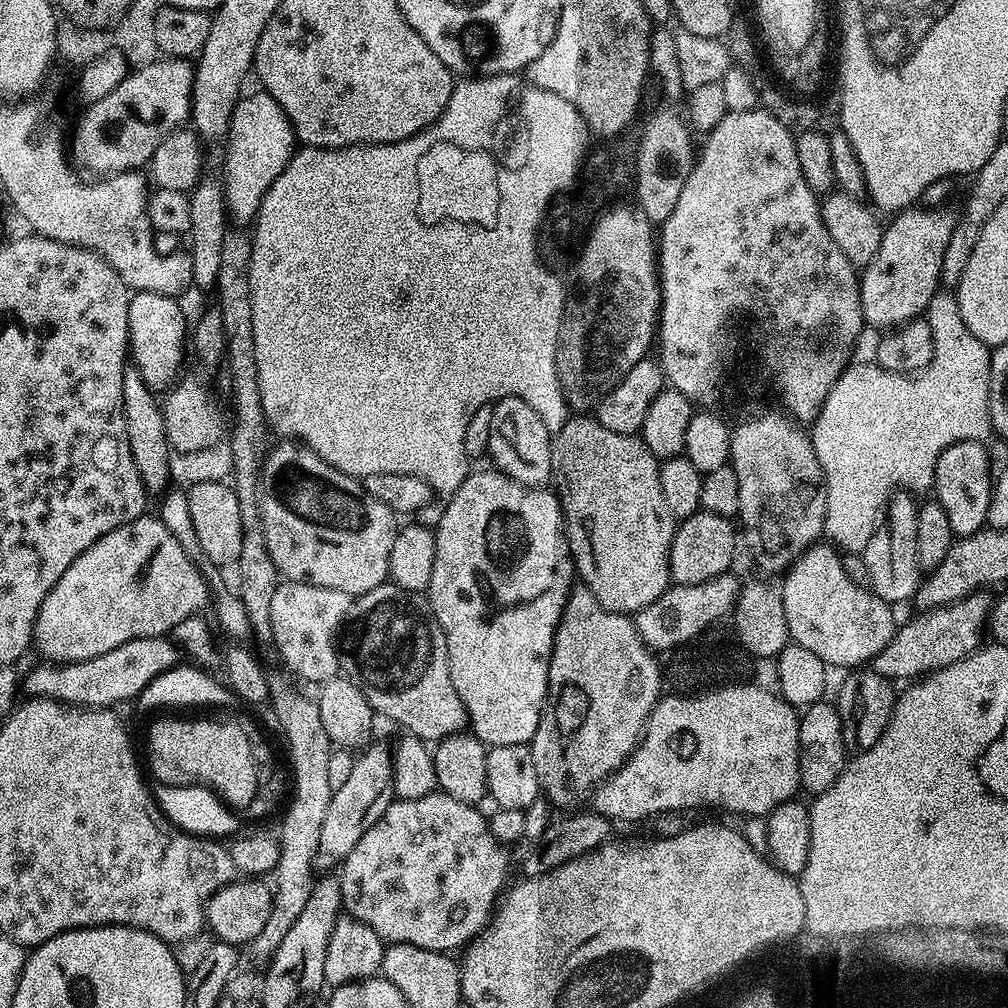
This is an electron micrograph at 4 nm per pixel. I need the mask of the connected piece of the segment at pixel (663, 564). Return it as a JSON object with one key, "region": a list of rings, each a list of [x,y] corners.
{"region":[[[576,414],[564,423],[560,432],[555,433],[552,441],[552,475],[555,491],[560,497],[560,509],[564,512],[564,527],[568,529],[568,545],[572,551],[572,562],[579,579],[580,576],[584,579],[581,580],[583,587],[589,588],[594,598],[598,598],[600,605],[611,612],[635,614],[641,612],[646,606],[650,606],[654,598],[658,598],[670,587],[668,574],[670,546],[678,523],[670,514],[670,509],[666,507],[666,498],[662,498],[660,464],[656,455],[645,446],[639,435],[614,434],[614,430],[606,430],[606,426],[599,424],[591,415]]]}

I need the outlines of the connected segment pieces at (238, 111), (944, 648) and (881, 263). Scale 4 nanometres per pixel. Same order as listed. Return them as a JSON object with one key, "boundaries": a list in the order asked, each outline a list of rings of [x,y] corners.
{"boundaries":[[[[255,90],[241,95],[234,106],[224,148],[224,203],[226,212],[233,221],[255,221],[262,206],[262,198],[270,186],[286,170],[290,158],[298,151],[296,132],[288,115],[274,102],[269,92]]],[[[984,590],[971,592],[944,608],[929,608],[905,624],[903,621],[888,645],[870,661],[871,671],[893,682],[912,682],[966,658],[981,647],[983,640],[980,639],[986,636],[994,603],[993,597],[988,597],[988,594]]],[[[920,207],[906,208],[887,221],[874,262],[863,265],[859,282],[864,319],[879,330],[891,330],[921,319],[927,313],[930,298],[941,287],[942,257],[950,234],[954,234],[957,213]]]]}

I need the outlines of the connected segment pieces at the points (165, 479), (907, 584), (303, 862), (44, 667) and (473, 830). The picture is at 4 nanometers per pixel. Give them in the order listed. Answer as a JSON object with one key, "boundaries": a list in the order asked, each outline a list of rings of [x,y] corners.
{"boundaries":[[[[128,366],[124,369],[122,406],[126,418],[126,434],[130,438],[130,454],[134,458],[134,466],[138,466],[138,474],[144,483],[145,493],[163,493],[173,479],[164,409],[157,393],[143,380],[142,374],[135,366]]],[[[903,490],[892,493],[886,505],[886,519],[882,527],[873,532],[862,553],[868,570],[869,589],[893,606],[899,605],[898,602],[911,601],[922,579],[922,571],[918,567],[918,504],[912,500],[915,500],[913,493]]],[[[288,684],[271,685],[270,710],[281,722],[280,732],[289,744],[288,756],[292,759],[290,772],[290,796],[292,801],[284,812],[284,821],[280,824],[278,839],[280,857],[274,873],[274,891],[272,893],[272,909],[266,926],[256,938],[250,941],[252,956],[261,962],[272,959],[274,950],[278,950],[282,938],[286,938],[290,926],[294,926],[294,918],[302,914],[302,906],[306,906],[306,898],[310,898],[310,890],[314,883],[316,868],[316,851],[318,837],[322,831],[322,821],[326,818],[326,806],[330,806],[332,789],[329,785],[329,761],[334,745],[326,734],[326,726],[322,726],[320,711],[313,697],[303,696]]],[[[151,636],[150,638],[134,638],[130,642],[126,642],[122,646],[118,646],[118,650],[110,650],[110,654],[98,654],[98,658],[90,658],[89,660],[83,660],[77,664],[54,664],[51,662],[40,662],[40,665],[29,674],[28,677],[23,677],[22,688],[28,691],[27,695],[32,698],[43,698],[45,700],[59,700],[62,704],[71,704],[78,708],[103,708],[105,710],[111,709],[112,705],[116,702],[122,702],[123,700],[135,701],[137,696],[144,687],[148,686],[150,682],[157,678],[164,671],[170,670],[172,667],[178,664],[178,661],[181,659],[179,656],[182,656],[181,649],[177,647],[171,639],[162,637],[162,636]]],[[[439,790],[426,794],[426,798],[393,799],[386,814],[358,838],[358,846],[342,862],[338,875],[343,911],[358,922],[366,922],[388,944],[409,944],[447,953],[471,944],[497,907],[500,883],[508,868],[509,849],[492,837],[485,813],[480,810]]]]}

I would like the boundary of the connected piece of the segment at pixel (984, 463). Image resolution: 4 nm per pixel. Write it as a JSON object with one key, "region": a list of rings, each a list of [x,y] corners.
{"region":[[[959,440],[954,446],[946,446],[938,458],[934,499],[946,510],[946,519],[956,538],[979,532],[988,522],[994,467],[984,447],[978,440]]]}

